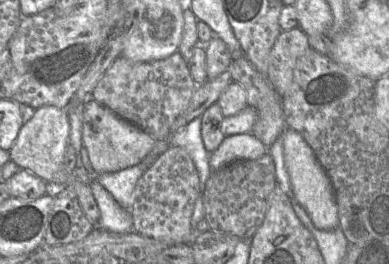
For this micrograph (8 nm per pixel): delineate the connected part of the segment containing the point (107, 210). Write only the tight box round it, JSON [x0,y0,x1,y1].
[89,179,134,234]

